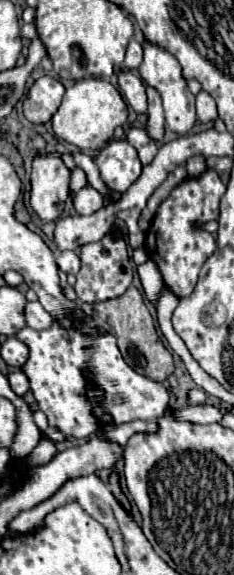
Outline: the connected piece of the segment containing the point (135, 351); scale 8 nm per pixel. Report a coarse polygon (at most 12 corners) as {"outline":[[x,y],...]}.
{"outline":[[130,285],[94,305],[124,361],[164,381],[172,353],[156,335],[142,293]]}

